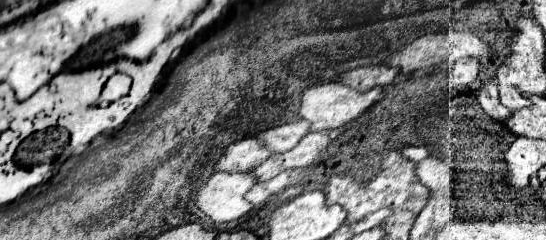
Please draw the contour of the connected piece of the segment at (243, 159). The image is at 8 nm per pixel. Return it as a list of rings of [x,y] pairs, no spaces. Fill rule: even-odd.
[[[254,137],[242,139],[226,147],[224,155],[214,163],[214,171],[226,171],[226,173],[248,171],[250,167],[256,167],[270,155],[272,151],[266,151],[266,147],[262,147]]]

